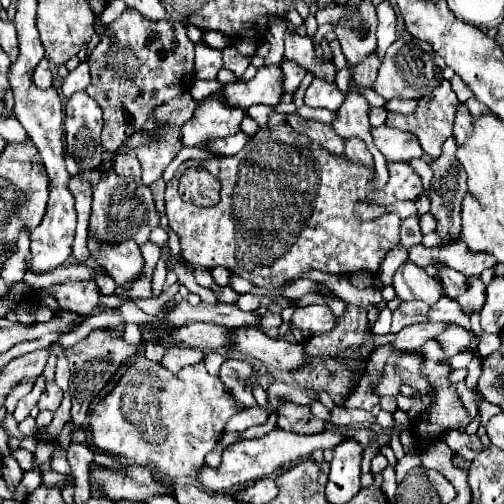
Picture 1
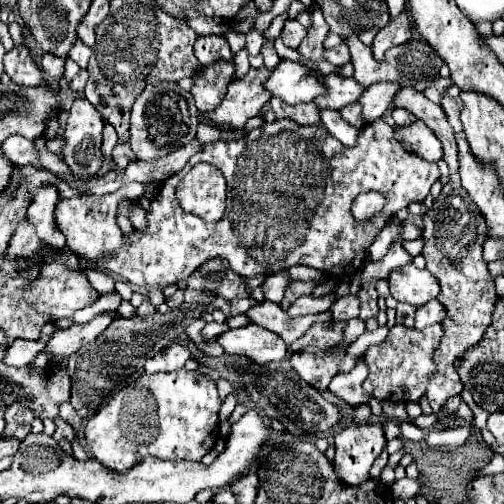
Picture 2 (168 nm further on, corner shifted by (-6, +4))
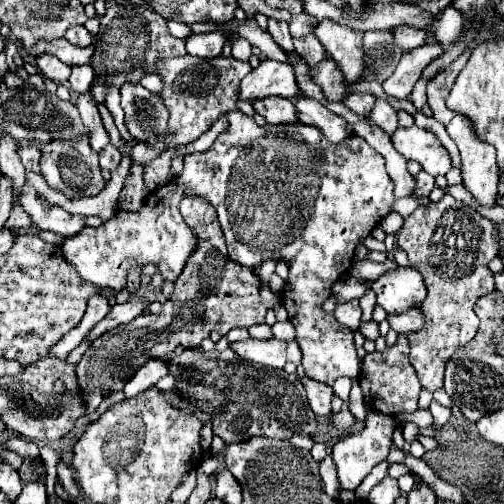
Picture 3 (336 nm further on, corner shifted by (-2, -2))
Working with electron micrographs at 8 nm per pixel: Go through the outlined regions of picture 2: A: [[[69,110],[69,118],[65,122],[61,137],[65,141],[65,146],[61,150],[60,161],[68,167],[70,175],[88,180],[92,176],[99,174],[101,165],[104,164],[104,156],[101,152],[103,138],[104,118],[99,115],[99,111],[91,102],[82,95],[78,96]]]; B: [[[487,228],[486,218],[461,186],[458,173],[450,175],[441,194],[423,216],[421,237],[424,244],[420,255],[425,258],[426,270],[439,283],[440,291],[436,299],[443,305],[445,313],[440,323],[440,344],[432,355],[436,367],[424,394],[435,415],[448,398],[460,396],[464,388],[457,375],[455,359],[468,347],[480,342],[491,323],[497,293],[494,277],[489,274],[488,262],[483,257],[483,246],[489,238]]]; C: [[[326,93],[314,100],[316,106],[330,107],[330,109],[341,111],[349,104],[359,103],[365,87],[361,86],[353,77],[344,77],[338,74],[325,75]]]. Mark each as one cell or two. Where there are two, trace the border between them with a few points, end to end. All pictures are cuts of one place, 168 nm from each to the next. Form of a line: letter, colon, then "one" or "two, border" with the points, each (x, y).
A: one
B: one
C: one

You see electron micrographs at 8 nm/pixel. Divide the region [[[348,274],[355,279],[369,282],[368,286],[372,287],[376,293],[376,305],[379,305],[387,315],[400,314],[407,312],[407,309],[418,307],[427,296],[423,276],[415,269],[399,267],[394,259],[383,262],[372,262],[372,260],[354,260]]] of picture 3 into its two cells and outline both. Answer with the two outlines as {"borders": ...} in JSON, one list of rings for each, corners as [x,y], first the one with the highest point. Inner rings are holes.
{"borders":[[[[389,259],[383,262],[372,262],[372,260],[354,260],[351,269],[348,274],[353,276],[355,279],[365,280],[367,282],[374,282],[380,278],[386,272],[395,270],[398,268],[397,262],[394,259]]],[[[398,267],[369,282],[376,293],[376,305],[387,315],[407,312],[418,307],[427,296],[423,276],[415,269]]]]}

